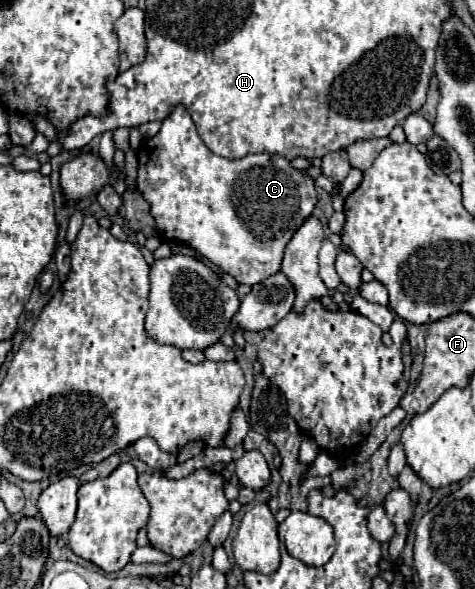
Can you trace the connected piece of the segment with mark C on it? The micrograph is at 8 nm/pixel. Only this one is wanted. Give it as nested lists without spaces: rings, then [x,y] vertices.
[[[176,106],[176,110],[162,122],[160,132],[154,138],[148,138],[148,144],[138,150],[136,186],[150,202],[158,234],[164,240],[178,240],[194,248],[222,272],[234,276],[236,282],[250,286],[280,270],[286,244],[312,214],[316,204],[314,180],[302,170],[290,168],[290,162],[278,154],[248,154],[242,160],[228,160],[212,154],[200,140],[184,106]]]

